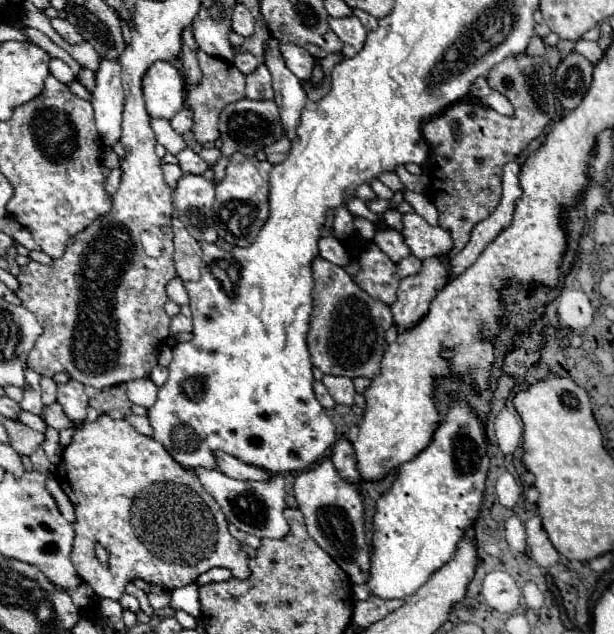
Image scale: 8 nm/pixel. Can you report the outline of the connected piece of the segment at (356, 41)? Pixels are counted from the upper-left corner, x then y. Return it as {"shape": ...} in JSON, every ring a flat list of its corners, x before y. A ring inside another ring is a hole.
{"shape":[[349,16,349,18,329,18,329,26,345,44,343,50,341,50,343,58,351,58,351,56,355,56,363,48,365,38,367,38,367,30,359,22,359,18,355,18,355,16]]}

